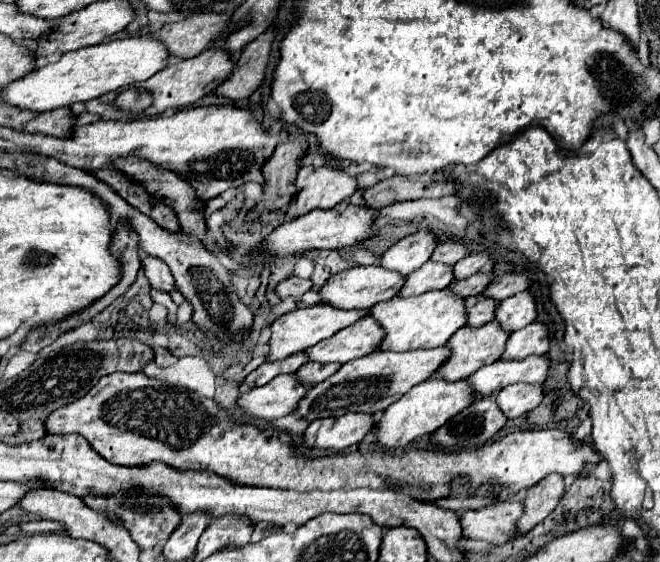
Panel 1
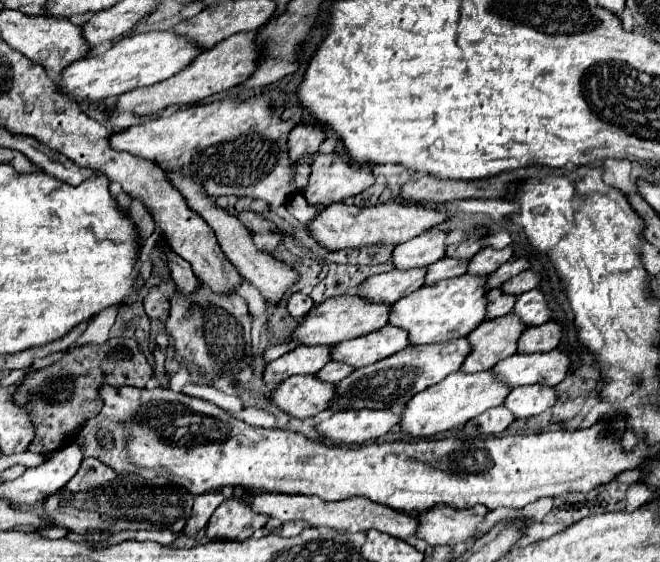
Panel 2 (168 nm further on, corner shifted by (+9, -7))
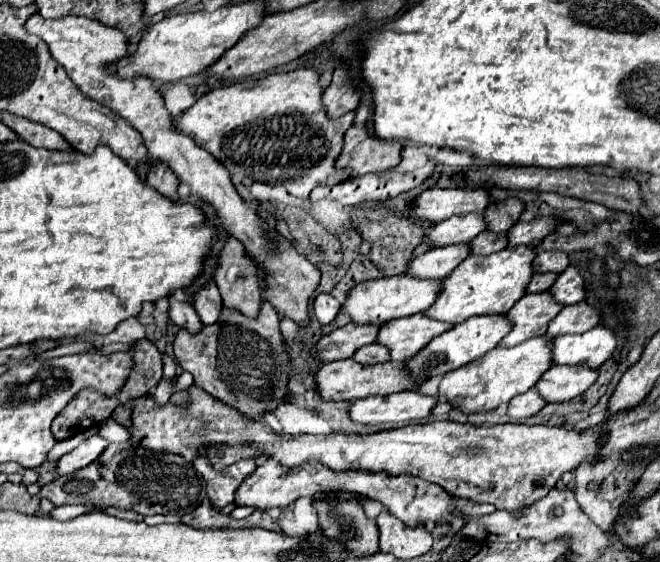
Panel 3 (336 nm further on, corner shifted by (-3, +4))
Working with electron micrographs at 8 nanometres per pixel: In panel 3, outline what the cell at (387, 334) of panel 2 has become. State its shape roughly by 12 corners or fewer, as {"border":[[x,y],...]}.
{"border":[[424,314],[390,320],[380,328],[392,360],[416,356],[454,324]]}

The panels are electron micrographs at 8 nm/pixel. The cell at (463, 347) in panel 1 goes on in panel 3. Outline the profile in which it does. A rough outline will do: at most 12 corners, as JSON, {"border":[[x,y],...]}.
{"border":[[550,292],[522,296],[508,312],[514,320],[500,346],[510,348],[546,334],[564,308]]}

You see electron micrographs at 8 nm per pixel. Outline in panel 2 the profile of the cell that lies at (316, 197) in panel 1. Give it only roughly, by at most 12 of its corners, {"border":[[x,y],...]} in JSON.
{"border":[[316,155],[302,195],[318,209],[374,183],[338,155]]}

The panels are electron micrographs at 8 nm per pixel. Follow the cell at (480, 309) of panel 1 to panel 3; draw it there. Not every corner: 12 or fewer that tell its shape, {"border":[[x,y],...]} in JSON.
{"border":[[534,274],[528,292],[550,290],[558,274]]}

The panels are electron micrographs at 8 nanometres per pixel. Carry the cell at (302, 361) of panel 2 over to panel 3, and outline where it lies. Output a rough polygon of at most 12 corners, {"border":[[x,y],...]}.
{"border":[[346,324],[322,336],[316,358],[352,358],[376,342],[380,324]]}

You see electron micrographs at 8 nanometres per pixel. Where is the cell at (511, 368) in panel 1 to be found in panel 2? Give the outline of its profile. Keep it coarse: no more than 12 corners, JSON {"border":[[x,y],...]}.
{"border":[[558,349],[492,367],[508,387],[558,385],[570,359]]}

